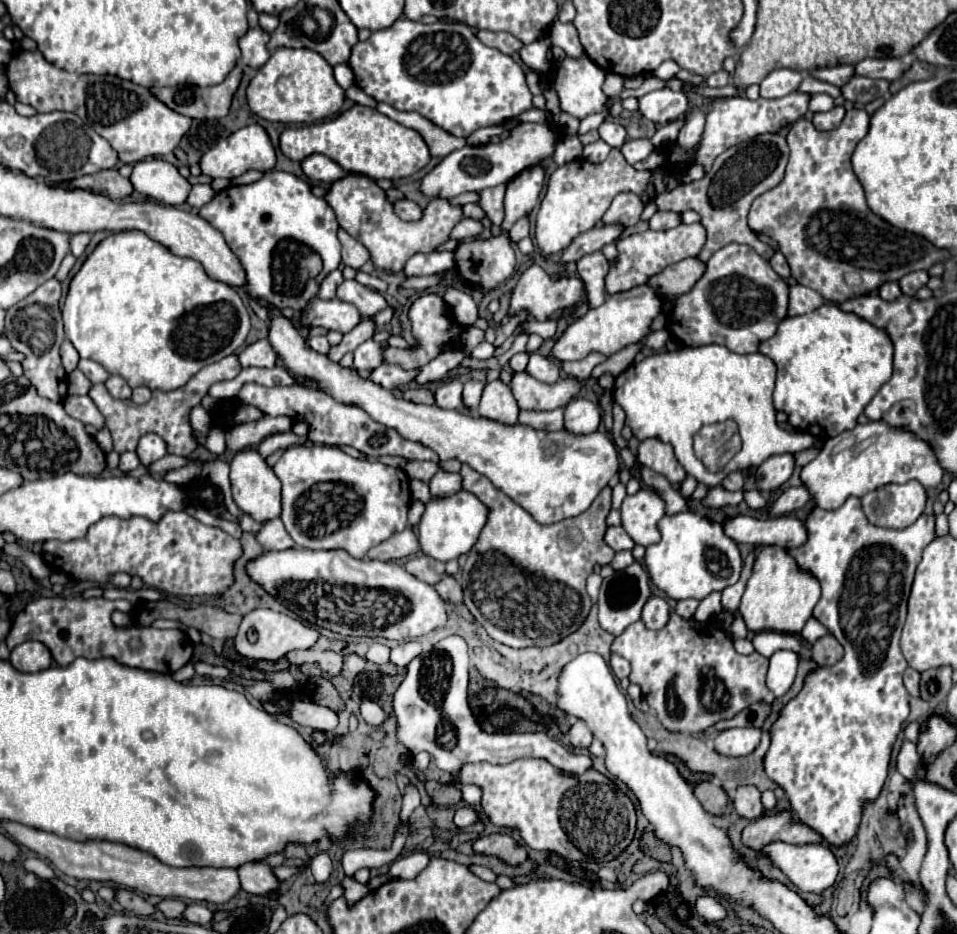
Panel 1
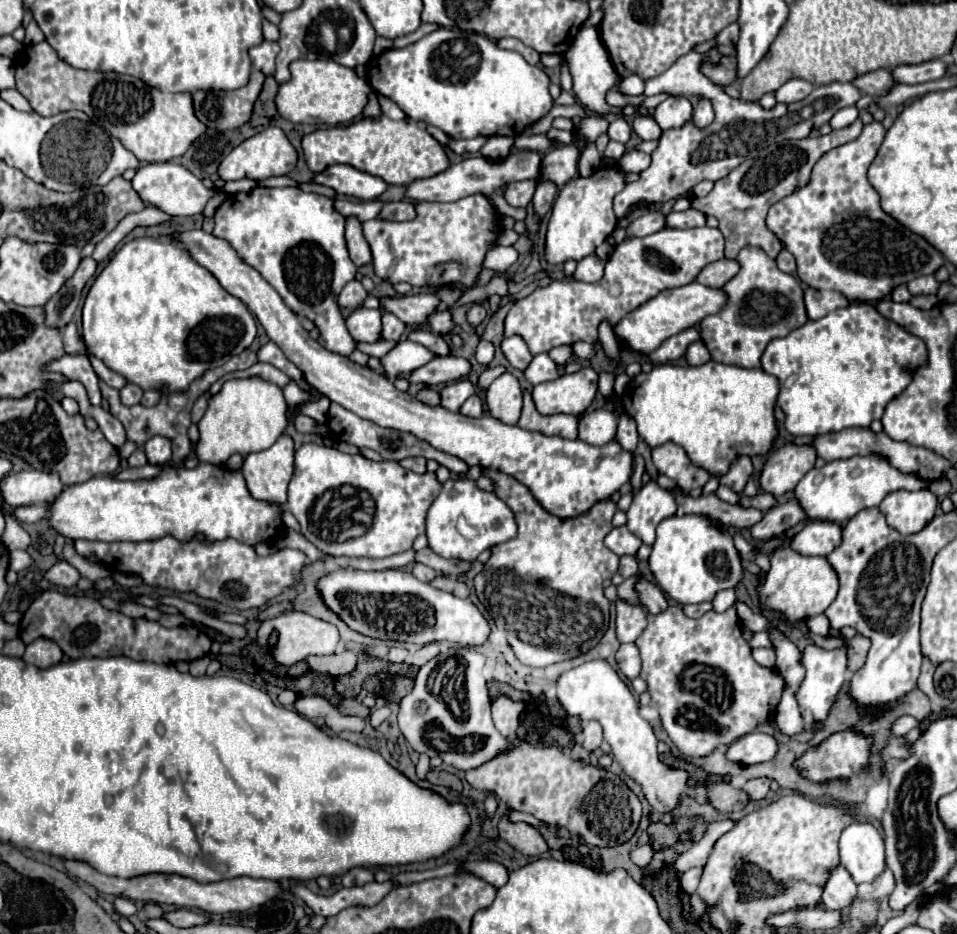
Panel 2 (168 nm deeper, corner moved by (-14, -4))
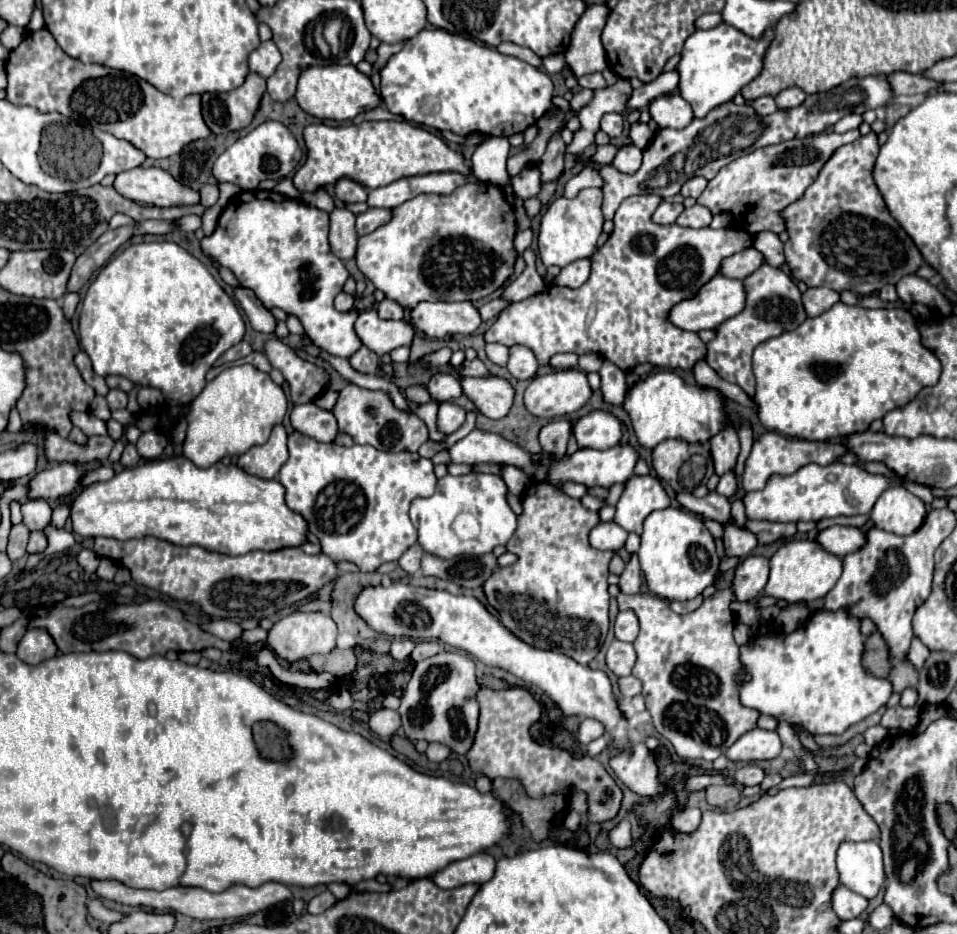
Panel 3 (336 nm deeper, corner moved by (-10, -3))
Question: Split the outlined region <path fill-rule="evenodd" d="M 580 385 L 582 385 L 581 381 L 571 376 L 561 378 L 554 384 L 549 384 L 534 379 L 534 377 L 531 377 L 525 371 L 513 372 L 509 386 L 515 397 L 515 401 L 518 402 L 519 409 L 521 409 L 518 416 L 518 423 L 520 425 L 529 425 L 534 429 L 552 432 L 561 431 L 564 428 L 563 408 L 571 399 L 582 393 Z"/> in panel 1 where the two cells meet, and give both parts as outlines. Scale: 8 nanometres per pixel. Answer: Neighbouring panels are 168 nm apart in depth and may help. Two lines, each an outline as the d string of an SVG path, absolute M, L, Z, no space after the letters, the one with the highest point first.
M525 371L513 372L510 389L519 409L550 411L564 408L571 399L580 395L581 381L571 376L561 378L554 384L542 383Z
M563 408L550 411L521 410L518 416L520 425L529 425L534 429L561 431L564 428Z

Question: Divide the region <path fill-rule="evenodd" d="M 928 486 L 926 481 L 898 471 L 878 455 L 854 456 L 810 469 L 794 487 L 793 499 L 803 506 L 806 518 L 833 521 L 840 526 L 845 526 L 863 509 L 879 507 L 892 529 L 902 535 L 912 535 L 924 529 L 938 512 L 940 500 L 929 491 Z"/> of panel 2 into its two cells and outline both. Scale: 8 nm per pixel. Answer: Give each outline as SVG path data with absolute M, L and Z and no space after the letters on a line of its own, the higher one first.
M878 455L854 456L850 459L829 461L826 465L810 469L794 487L795 501L803 506L806 518L833 521L845 526L847 521L863 509L879 507L886 495L898 491L918 491L929 484L916 475L902 473Z
M928 488L918 491L894 491L882 500L879 511L887 524L902 535L912 535L924 529L938 512L940 500Z

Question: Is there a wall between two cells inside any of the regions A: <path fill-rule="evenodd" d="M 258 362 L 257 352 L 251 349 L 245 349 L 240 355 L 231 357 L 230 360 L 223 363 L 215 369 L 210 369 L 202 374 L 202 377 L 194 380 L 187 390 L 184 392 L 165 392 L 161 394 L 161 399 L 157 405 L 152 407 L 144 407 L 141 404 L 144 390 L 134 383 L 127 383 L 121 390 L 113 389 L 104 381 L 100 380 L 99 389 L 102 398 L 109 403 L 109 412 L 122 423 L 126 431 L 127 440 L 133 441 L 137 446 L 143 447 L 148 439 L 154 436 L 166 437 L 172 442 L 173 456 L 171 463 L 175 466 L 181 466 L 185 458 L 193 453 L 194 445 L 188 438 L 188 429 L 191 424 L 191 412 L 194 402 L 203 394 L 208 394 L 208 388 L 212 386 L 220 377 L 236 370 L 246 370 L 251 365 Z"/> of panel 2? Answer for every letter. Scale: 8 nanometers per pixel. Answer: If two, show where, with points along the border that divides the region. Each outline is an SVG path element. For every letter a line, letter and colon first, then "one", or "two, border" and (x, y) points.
A: two, border (119, 390), (119, 399), (124, 404), (127, 406), (140, 404)

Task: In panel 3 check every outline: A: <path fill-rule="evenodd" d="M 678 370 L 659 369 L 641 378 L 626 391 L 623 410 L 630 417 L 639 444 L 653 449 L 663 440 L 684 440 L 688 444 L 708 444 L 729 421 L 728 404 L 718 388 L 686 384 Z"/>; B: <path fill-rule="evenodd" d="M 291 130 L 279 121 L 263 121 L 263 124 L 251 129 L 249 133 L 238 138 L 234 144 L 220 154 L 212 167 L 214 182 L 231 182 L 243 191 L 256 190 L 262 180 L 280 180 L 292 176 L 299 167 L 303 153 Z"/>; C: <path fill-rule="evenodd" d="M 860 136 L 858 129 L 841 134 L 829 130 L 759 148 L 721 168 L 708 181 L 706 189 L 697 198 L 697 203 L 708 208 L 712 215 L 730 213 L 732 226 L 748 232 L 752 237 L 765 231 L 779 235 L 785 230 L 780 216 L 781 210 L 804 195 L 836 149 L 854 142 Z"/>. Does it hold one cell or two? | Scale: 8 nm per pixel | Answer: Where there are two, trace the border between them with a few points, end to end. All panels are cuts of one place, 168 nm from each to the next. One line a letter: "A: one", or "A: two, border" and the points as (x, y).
A: one
B: one
C: one

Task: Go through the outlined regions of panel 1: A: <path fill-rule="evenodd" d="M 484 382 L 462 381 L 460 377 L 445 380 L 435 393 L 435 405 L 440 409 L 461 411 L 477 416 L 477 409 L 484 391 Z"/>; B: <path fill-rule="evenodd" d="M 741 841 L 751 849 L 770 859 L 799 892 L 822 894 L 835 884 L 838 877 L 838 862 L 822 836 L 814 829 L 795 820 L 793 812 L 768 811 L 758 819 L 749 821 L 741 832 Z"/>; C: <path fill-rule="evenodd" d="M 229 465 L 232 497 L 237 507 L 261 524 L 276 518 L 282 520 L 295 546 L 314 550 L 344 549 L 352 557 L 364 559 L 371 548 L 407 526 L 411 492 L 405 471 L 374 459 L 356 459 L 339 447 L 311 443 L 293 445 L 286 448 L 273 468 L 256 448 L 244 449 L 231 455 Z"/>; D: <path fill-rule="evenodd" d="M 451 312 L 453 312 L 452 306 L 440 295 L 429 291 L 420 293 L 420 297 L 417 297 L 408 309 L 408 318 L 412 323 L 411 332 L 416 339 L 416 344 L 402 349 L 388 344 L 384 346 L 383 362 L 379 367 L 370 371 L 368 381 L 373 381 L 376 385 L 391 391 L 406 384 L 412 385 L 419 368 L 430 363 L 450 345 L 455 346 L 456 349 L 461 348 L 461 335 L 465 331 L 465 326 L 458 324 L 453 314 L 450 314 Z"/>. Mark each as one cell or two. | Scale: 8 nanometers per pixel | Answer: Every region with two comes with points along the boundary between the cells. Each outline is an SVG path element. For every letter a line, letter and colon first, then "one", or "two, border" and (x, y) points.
A: two, border (464, 381), (461, 396), (465, 406), (471, 413)
B: two, border (823, 842), (794, 844), (776, 839), (768, 842), (760, 852)
C: two, border (273, 468), (275, 476), (280, 481), (279, 518)
D: two, border (383, 362), (398, 364), (406, 369), (414, 368), (416, 370)

